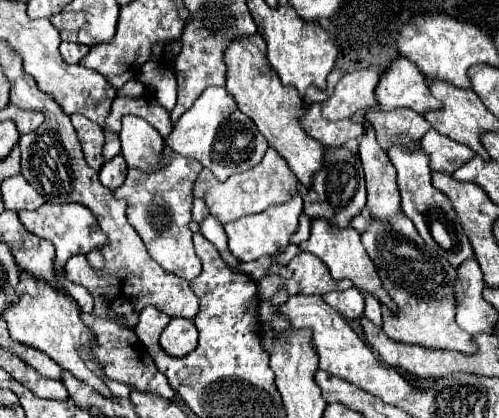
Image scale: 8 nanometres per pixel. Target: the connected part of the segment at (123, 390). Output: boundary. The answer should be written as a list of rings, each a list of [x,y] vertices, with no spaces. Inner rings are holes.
[[[102,374],[102,378],[104,378],[104,381],[108,384],[108,388],[110,388],[110,392],[112,392],[114,396],[118,396],[118,398],[128,398],[128,396],[130,396],[130,386],[120,384],[120,382],[112,382],[112,380],[104,374]]]

